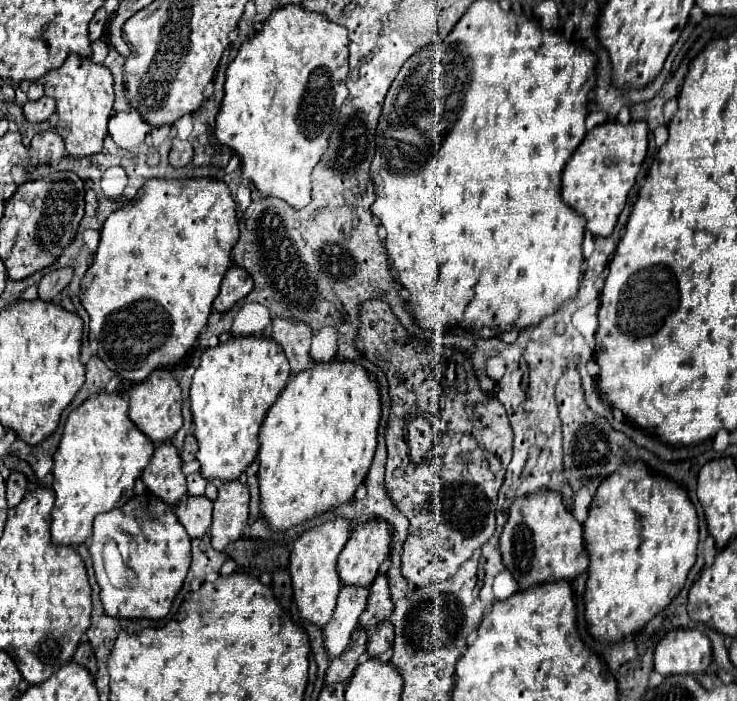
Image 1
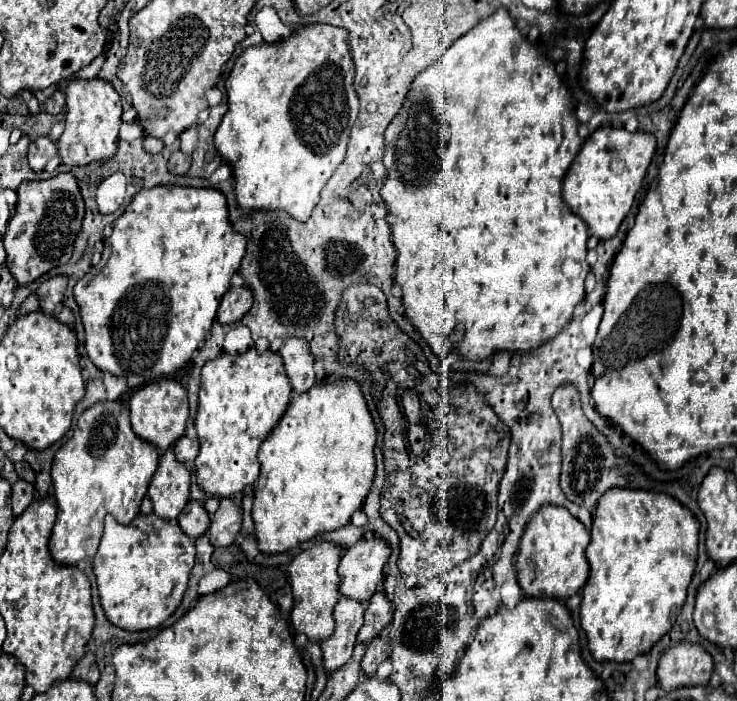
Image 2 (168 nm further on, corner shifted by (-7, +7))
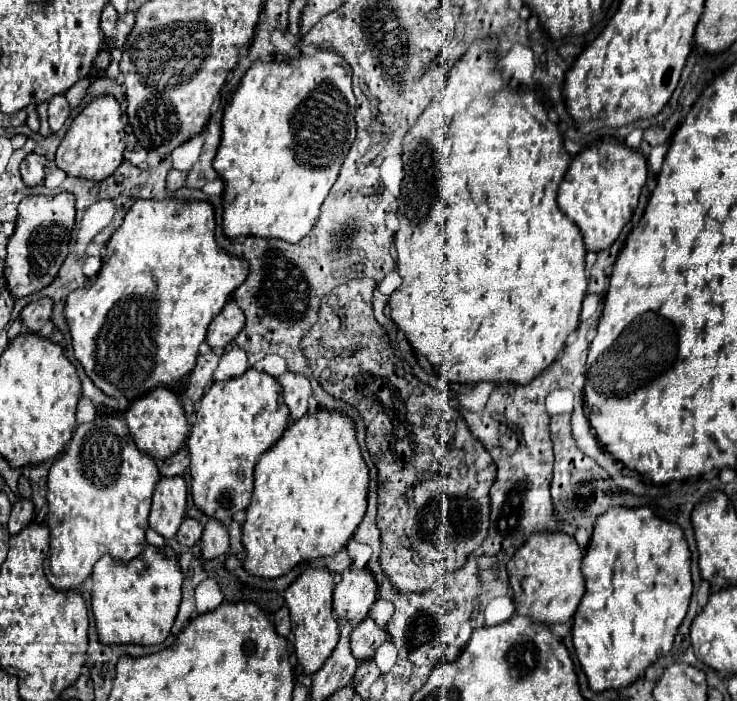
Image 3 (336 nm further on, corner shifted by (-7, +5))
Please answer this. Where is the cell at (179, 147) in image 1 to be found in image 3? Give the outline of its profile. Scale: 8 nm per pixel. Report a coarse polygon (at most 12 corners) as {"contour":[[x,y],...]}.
{"contour":[[172,169],[166,187],[176,191],[186,181],[186,171]]}

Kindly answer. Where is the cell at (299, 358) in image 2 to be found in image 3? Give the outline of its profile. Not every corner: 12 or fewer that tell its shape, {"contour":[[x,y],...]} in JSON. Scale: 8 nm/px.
{"contour":[[284,371],[278,381],[292,419],[308,411],[310,379]]}

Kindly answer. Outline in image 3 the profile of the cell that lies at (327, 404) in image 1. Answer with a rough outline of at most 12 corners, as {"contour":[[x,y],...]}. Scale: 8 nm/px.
{"contour":[[318,407],[258,459],[246,571],[340,551],[370,471]]}

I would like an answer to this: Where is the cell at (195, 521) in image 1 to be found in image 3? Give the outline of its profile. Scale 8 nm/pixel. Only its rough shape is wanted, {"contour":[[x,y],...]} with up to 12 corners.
{"contour":[[196,519],[182,521],[176,539],[192,547],[202,537],[202,527]]}

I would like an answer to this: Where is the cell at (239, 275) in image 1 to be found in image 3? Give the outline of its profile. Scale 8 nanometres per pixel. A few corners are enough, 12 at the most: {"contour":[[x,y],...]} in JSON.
{"contour":[[234,299],[212,319],[208,345],[224,349],[244,327]]}

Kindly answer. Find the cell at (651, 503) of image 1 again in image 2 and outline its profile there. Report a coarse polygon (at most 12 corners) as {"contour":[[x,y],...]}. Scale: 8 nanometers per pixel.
{"contour":[[610,489],[586,549],[580,625],[596,661],[668,631],[696,569],[698,519]]}

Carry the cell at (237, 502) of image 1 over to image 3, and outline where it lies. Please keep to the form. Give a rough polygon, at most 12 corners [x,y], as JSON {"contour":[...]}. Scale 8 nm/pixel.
{"contour":[[210,517],[200,539],[204,559],[224,555],[230,537],[220,519]]}

